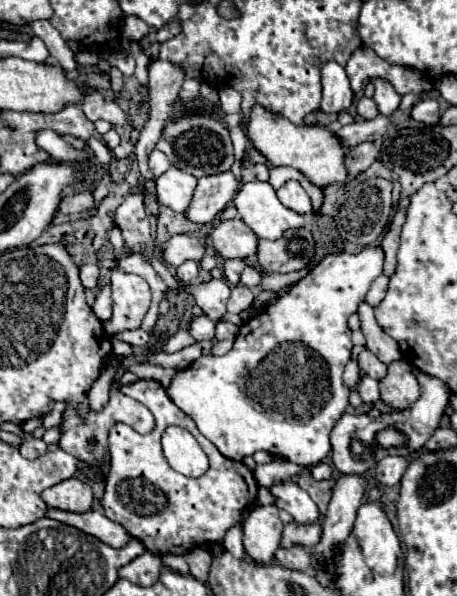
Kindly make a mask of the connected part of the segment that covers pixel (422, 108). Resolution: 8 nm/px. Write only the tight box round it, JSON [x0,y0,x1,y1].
[412,98,440,124]

